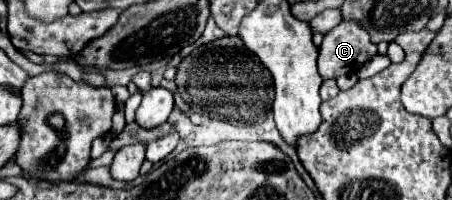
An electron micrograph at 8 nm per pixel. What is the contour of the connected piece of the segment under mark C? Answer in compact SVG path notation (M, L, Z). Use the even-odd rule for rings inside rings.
M345 20L327 32L319 46L319 74L327 80L357 72L375 52L377 48L369 40L367 30L355 20Z

